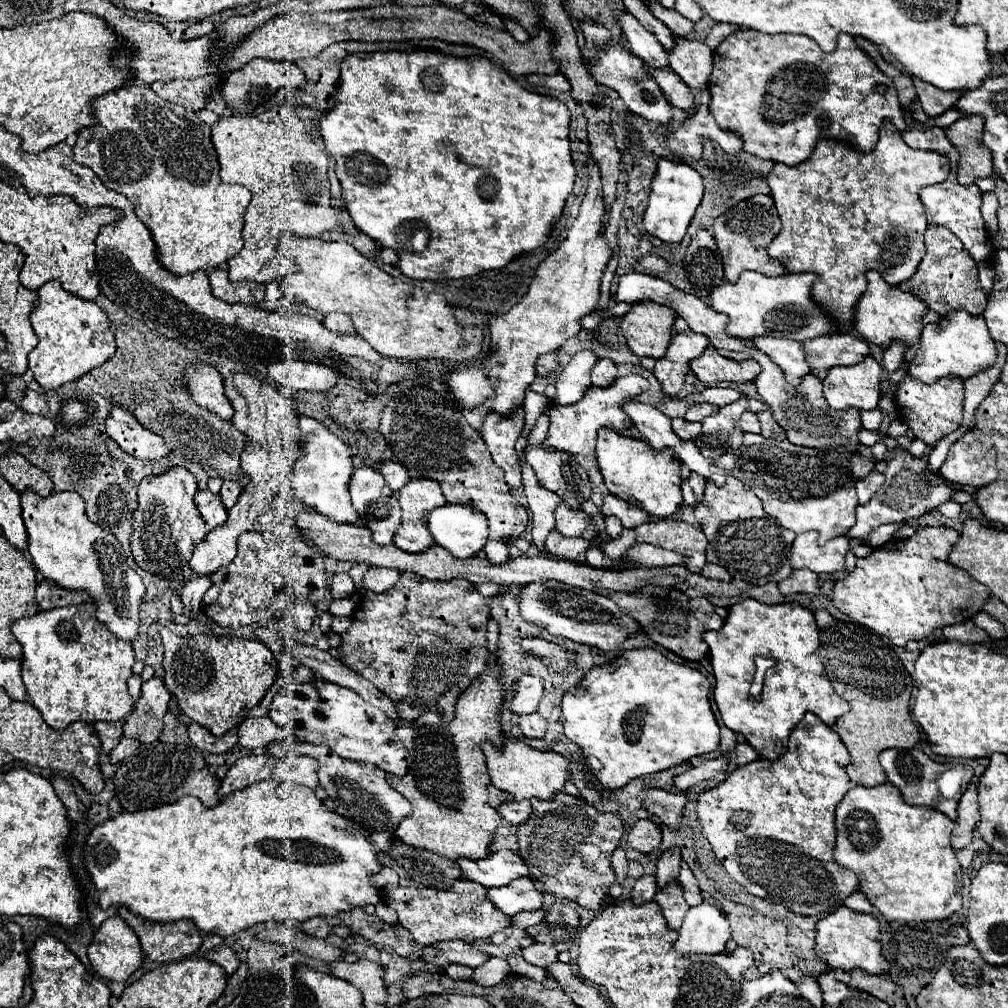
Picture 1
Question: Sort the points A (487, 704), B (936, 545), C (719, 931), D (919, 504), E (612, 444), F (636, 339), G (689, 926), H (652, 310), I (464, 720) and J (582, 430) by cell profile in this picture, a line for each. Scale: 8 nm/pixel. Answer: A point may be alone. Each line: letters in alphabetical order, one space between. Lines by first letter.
A I
B
C G
D
E
F H
J

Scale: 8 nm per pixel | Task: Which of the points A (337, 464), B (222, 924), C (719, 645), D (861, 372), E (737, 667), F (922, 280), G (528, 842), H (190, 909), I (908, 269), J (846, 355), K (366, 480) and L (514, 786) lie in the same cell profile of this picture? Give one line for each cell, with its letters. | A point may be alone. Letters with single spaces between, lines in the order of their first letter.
A
B H
C E
D
F
G
I
J
K
L

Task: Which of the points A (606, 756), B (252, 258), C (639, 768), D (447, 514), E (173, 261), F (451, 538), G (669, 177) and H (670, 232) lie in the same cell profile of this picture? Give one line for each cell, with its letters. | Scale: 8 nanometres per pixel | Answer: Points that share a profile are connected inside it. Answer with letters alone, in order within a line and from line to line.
A C
B
D F
E
G H

